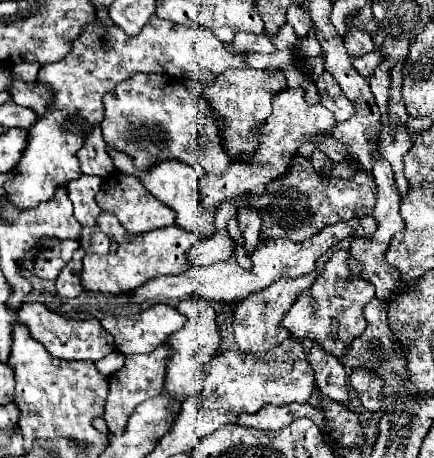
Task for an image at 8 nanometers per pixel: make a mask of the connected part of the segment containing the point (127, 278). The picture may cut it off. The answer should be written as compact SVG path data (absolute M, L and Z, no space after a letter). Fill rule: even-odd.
M102 213L98 217L98 227L106 235L114 235L118 239L118 251L114 255L86 255L82 259L82 289L92 293L122 293L140 287L142 283L160 277L160 275L178 275L190 269L186 263L186 251L198 243L194 235L188 231L180 231L180 227L164 227L162 231L150 231L150 235L142 235L142 239L134 239L134 243L126 243L126 233L118 219L110 213Z

